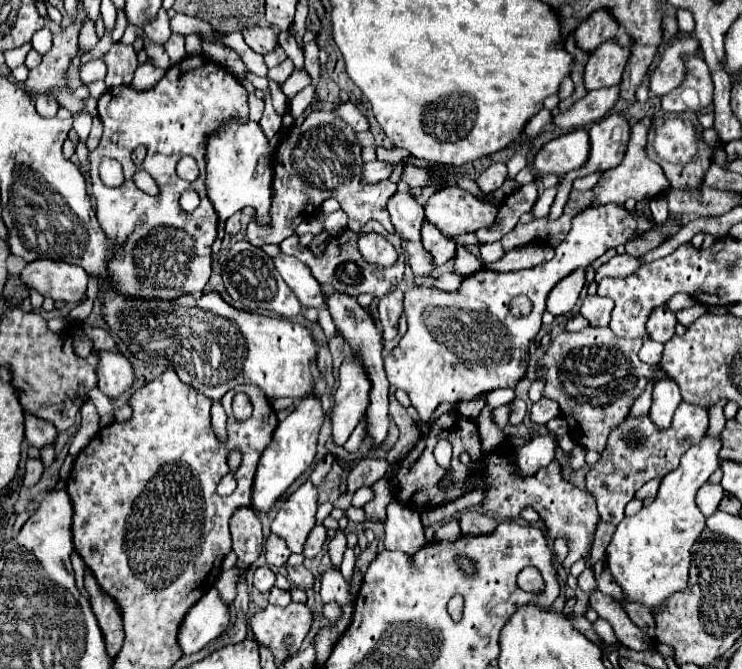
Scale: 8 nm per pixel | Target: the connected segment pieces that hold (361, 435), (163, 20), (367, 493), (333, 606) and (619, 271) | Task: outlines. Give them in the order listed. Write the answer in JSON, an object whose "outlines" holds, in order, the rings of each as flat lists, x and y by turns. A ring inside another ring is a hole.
{"outlines":[[[362,420,344,444,344,448,353,453,358,451,365,441,367,441,366,422]],[[160,9,158,17,150,25,146,25,144,33,150,43,158,43,158,45,164,45,170,39,172,29,170,29,170,17,168,17,166,9]],[[363,487,353,494,352,506,363,507,373,496,374,493,370,487]],[[326,603,324,609,322,609,322,613,324,613,328,625,332,627,334,623,340,621,340,617,342,617,342,607,340,607,338,603]],[[628,253,622,255,614,255,608,263,604,263,602,267,596,269,594,280,599,283,604,277,628,277,632,273,636,273,640,267,640,257,632,257]]]}

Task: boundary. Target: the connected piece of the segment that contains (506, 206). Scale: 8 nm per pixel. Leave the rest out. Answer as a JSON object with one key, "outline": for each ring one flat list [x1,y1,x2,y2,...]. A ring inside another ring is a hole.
{"outline":[[522,185,518,189,518,193,512,193,510,197,506,197,506,201,500,205,500,213,498,213,498,221,492,227,486,229,478,229,476,237,480,243,494,243,500,241,506,233,510,233,518,219,528,213,534,203,538,199,538,187,534,185]]}

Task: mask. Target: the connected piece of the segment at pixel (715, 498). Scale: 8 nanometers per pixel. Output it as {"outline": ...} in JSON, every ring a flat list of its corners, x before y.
{"outline":[[704,483,702,489,700,489,698,495,696,495,696,503,698,503,698,509,702,511,702,515,710,517,710,515,718,509,722,497,724,497,724,489,722,489,722,485]]}

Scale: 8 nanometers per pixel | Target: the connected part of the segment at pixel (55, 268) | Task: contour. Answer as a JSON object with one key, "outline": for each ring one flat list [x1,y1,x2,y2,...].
{"outline":[[38,259,22,269,22,279,28,287,34,287,44,297,52,297,54,301,80,303,86,299,88,273,78,265]]}

